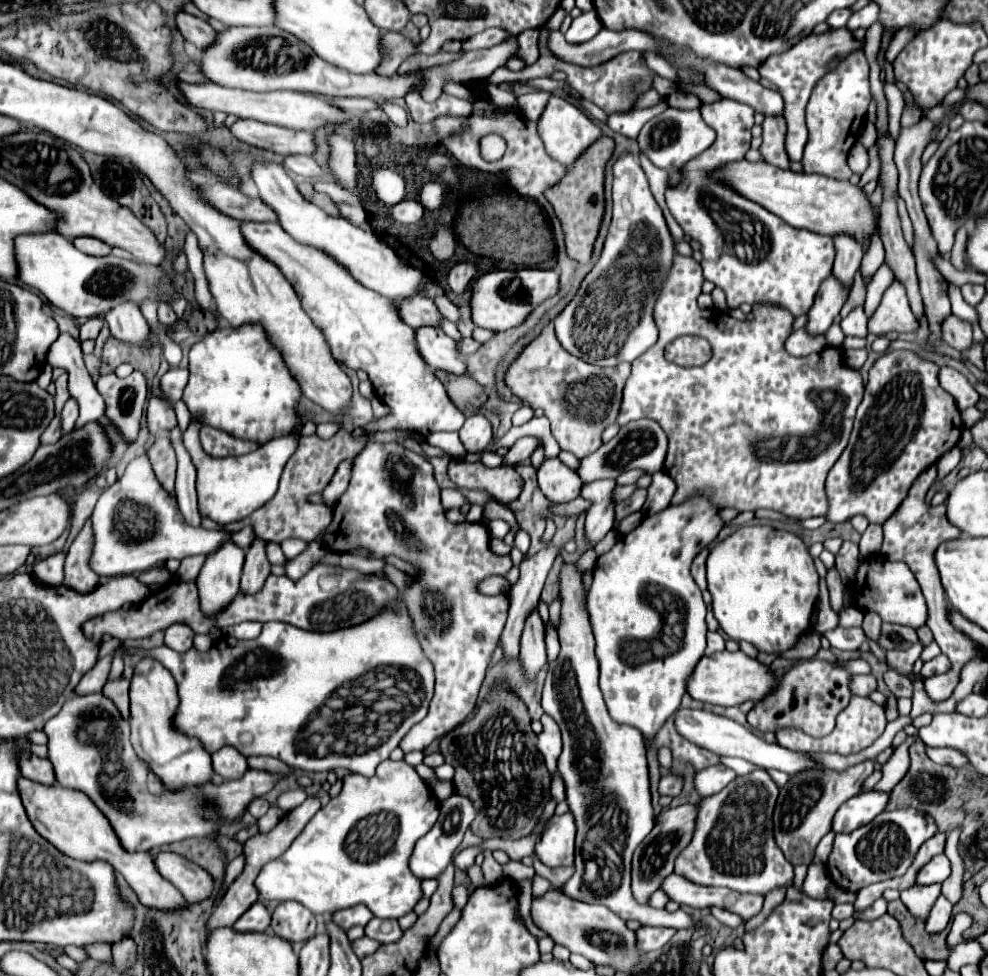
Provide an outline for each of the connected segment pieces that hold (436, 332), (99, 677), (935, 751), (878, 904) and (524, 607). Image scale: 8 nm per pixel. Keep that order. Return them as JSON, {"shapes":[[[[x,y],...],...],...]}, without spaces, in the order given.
{"shapes":[[[[418,328],[416,338],[420,356],[428,362],[430,368],[444,370],[450,374],[468,374],[466,358],[458,352],[456,342],[440,328]]],[[[112,638],[112,640],[102,643],[96,666],[90,672],[86,672],[82,676],[82,680],[78,682],[78,686],[74,688],[76,696],[86,696],[86,694],[102,692],[102,686],[106,684],[106,678],[108,678],[108,672],[111,669],[114,651],[121,643],[117,638]]],[[[942,746],[942,748],[926,748],[926,754],[928,754],[928,758],[932,758],[932,762],[948,764],[948,766],[954,766],[954,768],[968,764],[964,754],[960,754],[958,750],[946,748],[946,746]]],[[[878,898],[872,906],[868,906],[864,910],[856,910],[854,912],[854,920],[876,920],[882,914],[886,914],[886,900]]],[[[544,546],[540,552],[536,552],[532,558],[524,558],[522,566],[520,566],[520,578],[518,582],[512,586],[510,590],[510,610],[508,610],[508,622],[500,634],[500,640],[498,640],[498,646],[502,648],[504,652],[504,660],[516,660],[518,658],[518,650],[520,650],[520,634],[524,630],[524,618],[528,618],[528,614],[532,614],[532,610],[536,608],[538,604],[538,598],[540,598],[540,592],[542,592],[542,586],[546,582],[546,576],[556,560],[556,556],[560,554],[562,546]]]]}

